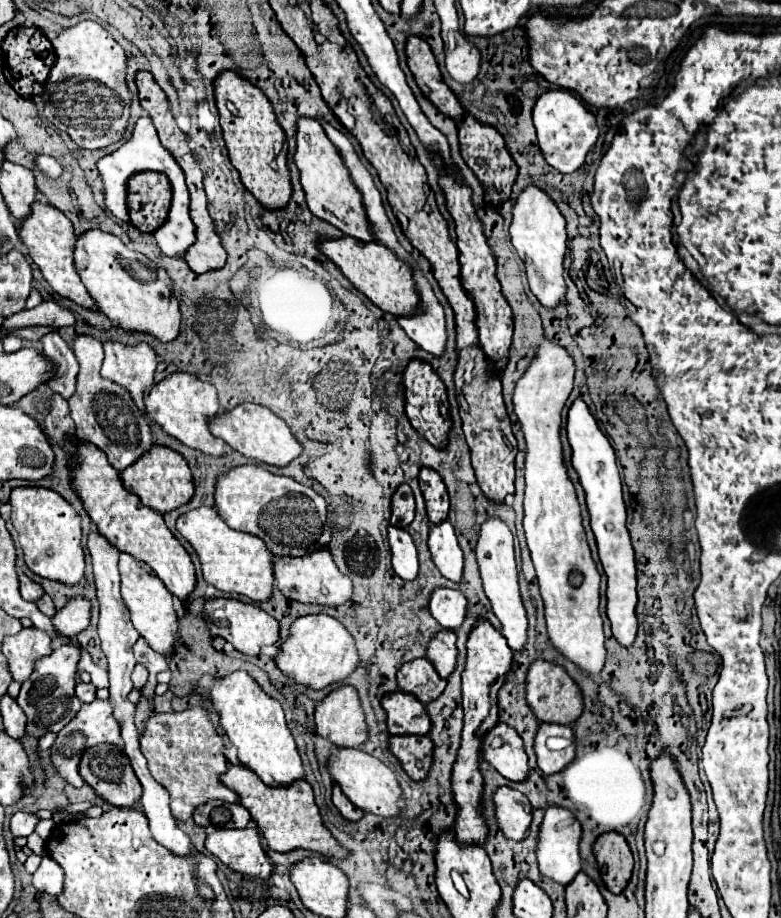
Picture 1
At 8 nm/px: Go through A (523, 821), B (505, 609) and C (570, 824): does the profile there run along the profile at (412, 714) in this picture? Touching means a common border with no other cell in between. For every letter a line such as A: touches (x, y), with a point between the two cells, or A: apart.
A: apart
B: apart
C: apart

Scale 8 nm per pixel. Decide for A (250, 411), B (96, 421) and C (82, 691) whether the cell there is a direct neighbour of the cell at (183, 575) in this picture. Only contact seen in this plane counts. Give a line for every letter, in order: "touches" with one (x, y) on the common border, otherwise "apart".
A: apart
B: touches (103, 452)
C: apart

